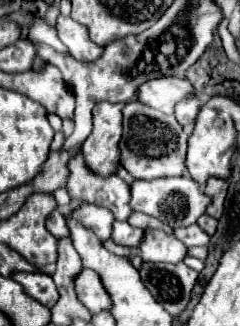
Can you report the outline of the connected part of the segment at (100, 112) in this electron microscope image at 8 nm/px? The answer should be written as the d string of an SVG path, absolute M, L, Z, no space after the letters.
M100 101L92 109L94 129L82 143L82 153L86 155L90 169L98 175L110 175L110 171L116 173L120 163L118 139L122 133L122 107L124 103Z

